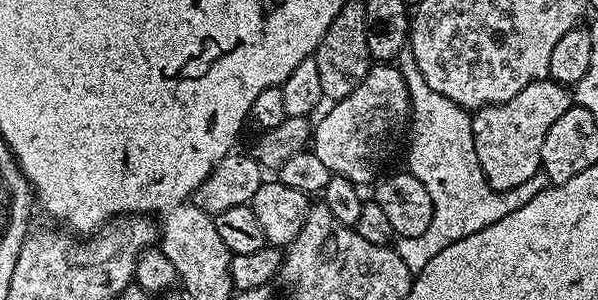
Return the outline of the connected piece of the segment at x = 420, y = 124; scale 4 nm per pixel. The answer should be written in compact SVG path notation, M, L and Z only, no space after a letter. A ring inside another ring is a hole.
M410 49L399 54L397 66L405 77L411 98L411 148L407 151L406 170L417 177L421 185L425 185L429 201L433 201L433 221L429 221L429 229L425 229L421 237L399 239L397 243L401 261L405 261L408 269L417 273L425 269L425 265L429 265L429 261L433 261L433 257L437 257L437 253L445 249L445 245L453 245L461 241L461 237L469 237L469 233L481 233L485 225L493 225L493 221L509 217L509 213L533 201L533 197L537 197L537 193L541 193L549 184L546 175L540 173L529 177L525 185L517 185L517 189L494 191L487 184L477 161L468 108L458 107L456 103L449 101L449 97L441 97L437 89L429 89L429 81L421 77L421 69L417 69L417 61Z

